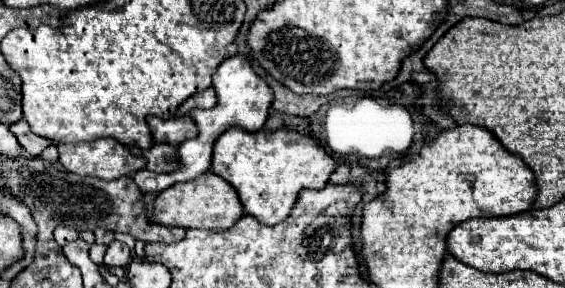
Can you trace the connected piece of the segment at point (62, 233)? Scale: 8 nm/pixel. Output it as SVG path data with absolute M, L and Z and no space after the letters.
M56 227L56 229L54 229L54 239L56 239L56 243L62 247L62 245L78 239L78 231L76 231L76 229L70 229L70 227Z

